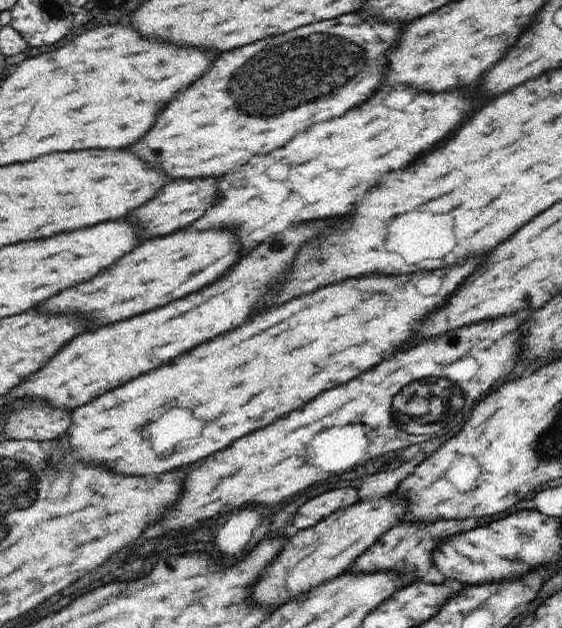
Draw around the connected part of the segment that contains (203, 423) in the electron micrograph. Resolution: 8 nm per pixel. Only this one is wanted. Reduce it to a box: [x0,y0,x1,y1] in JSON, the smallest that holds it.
[62,256,484,476]

